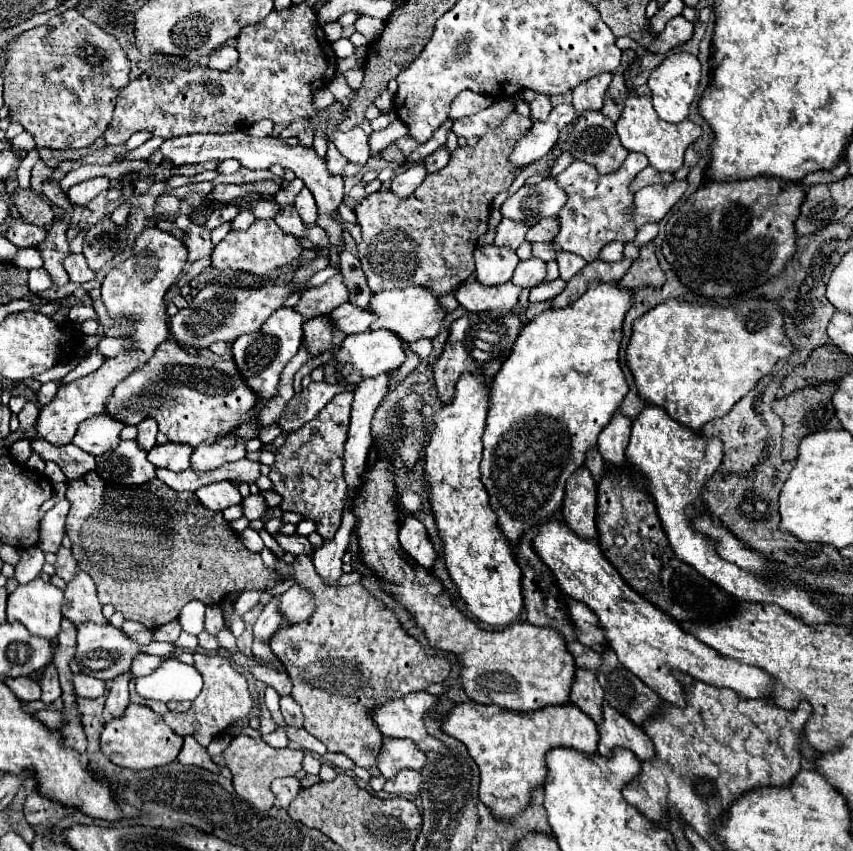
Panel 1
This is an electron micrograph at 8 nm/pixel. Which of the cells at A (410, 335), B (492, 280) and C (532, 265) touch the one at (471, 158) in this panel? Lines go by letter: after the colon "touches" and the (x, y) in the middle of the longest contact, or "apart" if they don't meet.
A: touches (410, 286)
B: touches (473, 256)
C: apart

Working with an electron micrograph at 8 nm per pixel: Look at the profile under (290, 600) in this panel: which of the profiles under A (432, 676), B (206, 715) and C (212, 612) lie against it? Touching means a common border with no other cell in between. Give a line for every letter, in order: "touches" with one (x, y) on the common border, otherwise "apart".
A: touches (314, 602)
B: apart
C: apart

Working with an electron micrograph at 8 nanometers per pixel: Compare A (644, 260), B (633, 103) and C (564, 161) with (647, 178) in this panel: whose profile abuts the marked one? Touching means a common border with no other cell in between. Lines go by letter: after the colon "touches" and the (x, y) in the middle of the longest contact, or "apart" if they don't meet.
A: apart
B: touches (660, 170)
C: apart

